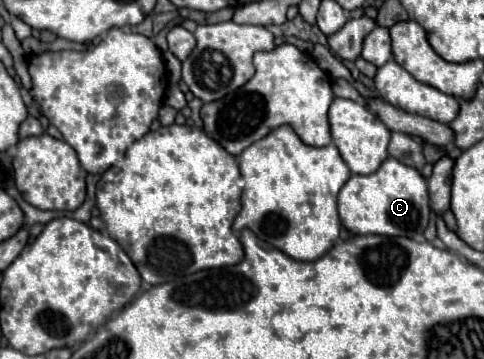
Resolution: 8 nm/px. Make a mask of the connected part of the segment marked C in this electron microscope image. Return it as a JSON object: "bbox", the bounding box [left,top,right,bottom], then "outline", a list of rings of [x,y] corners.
{"bbox":[337,158,431,240],"outline":[[[387,158],[373,174],[353,174],[341,188],[337,204],[343,226],[353,234],[407,236],[423,240],[423,230],[427,228],[431,214],[427,180],[419,170],[405,166],[395,158]]]}

